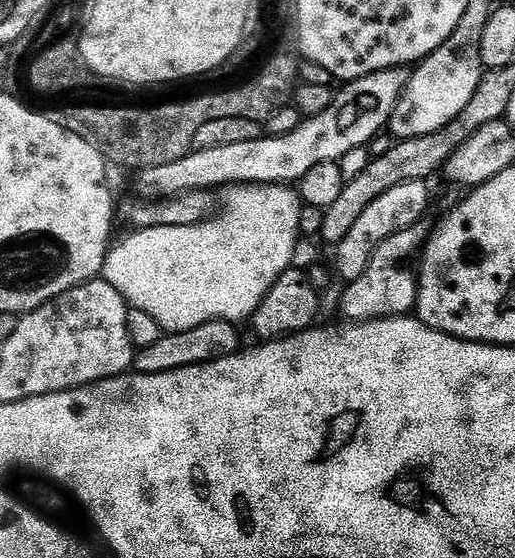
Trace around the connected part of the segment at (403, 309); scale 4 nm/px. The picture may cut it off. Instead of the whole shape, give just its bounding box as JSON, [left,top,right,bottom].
[341,223,427,323]

